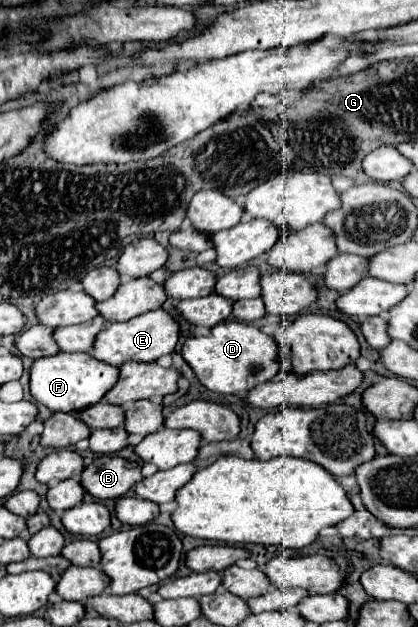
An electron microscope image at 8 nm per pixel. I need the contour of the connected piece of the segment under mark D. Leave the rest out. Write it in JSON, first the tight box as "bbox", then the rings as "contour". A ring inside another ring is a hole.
{"bbox":[182,321,282,395],"contour":[[[222,321],[210,329],[208,335],[188,337],[182,347],[182,357],[194,369],[198,381],[218,395],[248,395],[254,387],[272,381],[282,369],[278,341],[262,333],[254,323]]]}

